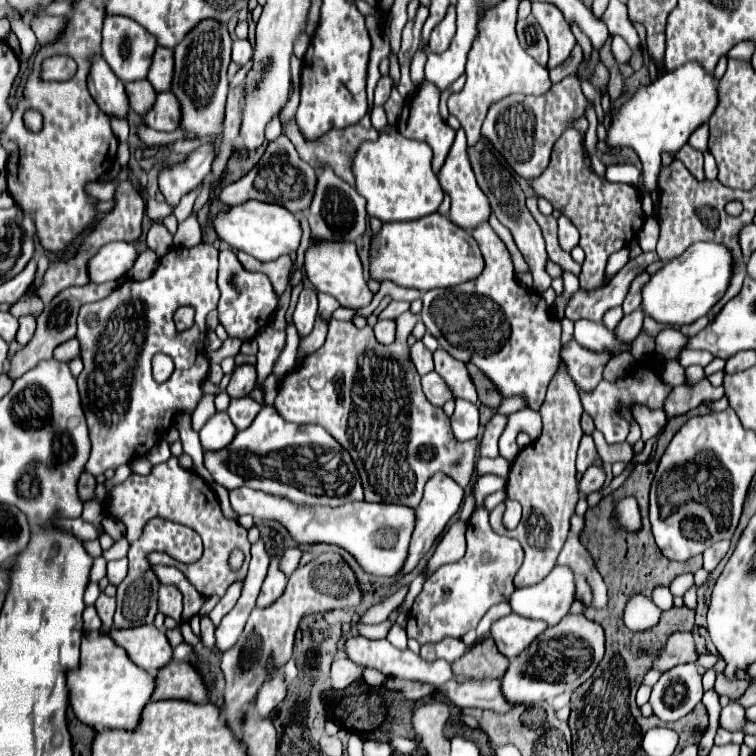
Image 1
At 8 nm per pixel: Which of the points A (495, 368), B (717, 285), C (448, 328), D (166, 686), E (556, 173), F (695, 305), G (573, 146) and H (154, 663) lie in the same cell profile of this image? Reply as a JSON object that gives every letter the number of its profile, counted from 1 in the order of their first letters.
{"A":1,"B":2,"C":1,"D":3,"E":4,"F":2,"G":4,"H":5}

